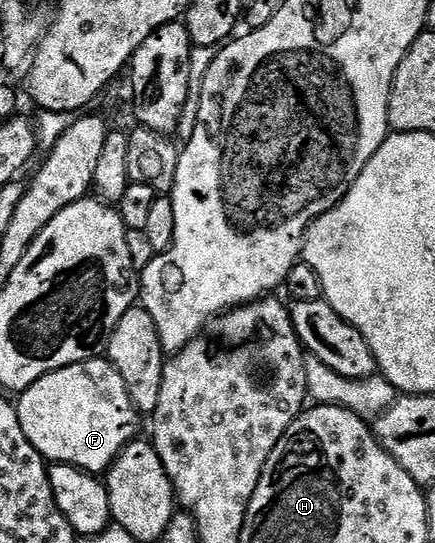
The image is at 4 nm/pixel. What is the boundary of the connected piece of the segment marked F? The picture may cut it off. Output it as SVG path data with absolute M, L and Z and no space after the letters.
M104 358L83 360L46 374L19 393L16 413L26 438L45 461L69 464L93 474L107 473L112 463L120 457L121 450L137 439L136 427L141 420L126 390L126 382L122 382L122 374L118 374L118 370L114 370L114 366Z

